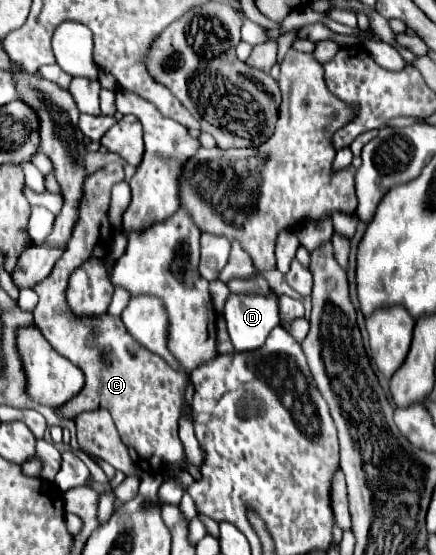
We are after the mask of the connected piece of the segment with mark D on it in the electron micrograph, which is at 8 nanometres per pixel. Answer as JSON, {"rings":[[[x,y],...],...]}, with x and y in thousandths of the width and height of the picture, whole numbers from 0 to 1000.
{"rings":[[[528,530],[514,551],[523,602],[541,634],[578,634],[606,623],[615,602],[638,587],[633,530]]]}

